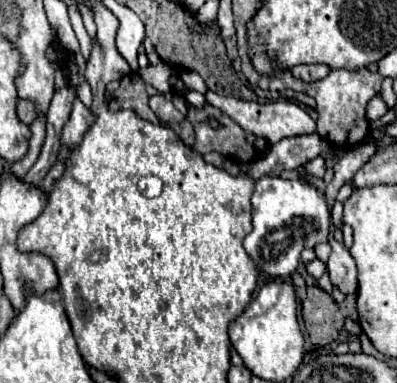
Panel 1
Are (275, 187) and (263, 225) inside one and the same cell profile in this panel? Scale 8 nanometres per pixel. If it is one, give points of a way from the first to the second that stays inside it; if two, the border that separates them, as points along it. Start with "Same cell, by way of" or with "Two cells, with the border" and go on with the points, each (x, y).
Same cell, by way of (262, 225)

